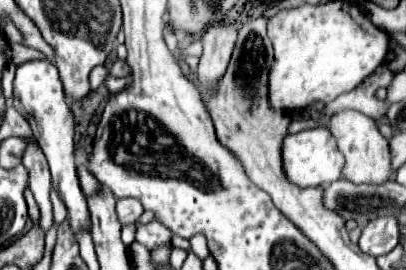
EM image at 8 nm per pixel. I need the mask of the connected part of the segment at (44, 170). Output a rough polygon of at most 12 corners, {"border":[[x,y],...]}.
{"border":[[27,140],[23,166],[39,206],[39,228],[53,226],[51,174],[43,150]]}

